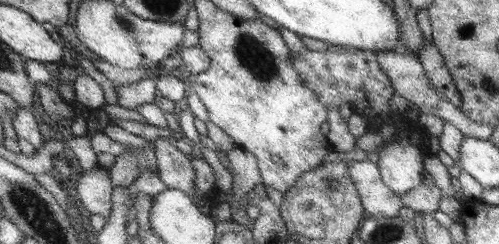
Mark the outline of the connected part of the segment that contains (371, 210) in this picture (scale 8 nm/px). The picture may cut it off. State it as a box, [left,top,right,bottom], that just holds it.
[348,160,402,222]

